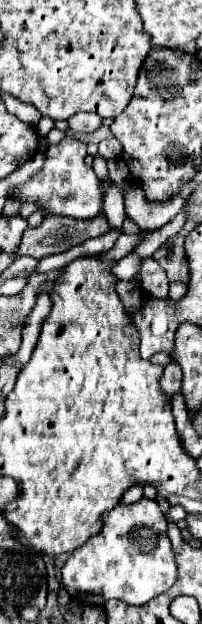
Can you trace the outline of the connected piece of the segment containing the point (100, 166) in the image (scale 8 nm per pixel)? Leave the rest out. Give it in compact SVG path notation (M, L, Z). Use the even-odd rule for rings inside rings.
M99 153L95 155L95 161L93 161L93 169L95 169L95 173L97 173L99 181L101 181L101 187L105 189L105 179L109 177L109 173L107 173L107 161L105 161L105 157L101 157Z

